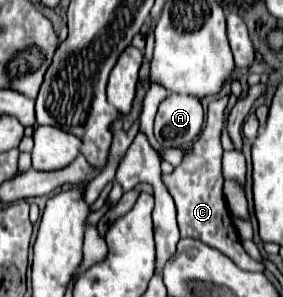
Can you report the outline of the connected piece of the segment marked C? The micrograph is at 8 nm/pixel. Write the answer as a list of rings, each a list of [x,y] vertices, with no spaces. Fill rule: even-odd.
[[[226,96],[218,98],[218,100],[212,100],[208,104],[206,120],[204,120],[204,126],[202,126],[202,132],[200,132],[198,140],[192,144],[190,152],[184,154],[182,162],[174,168],[174,172],[162,176],[162,180],[164,180],[164,184],[168,186],[168,192],[174,198],[182,238],[196,238],[196,240],[220,250],[242,270],[264,272],[264,266],[260,262],[256,262],[254,258],[250,258],[246,254],[246,250],[242,248],[240,238],[238,238],[238,230],[232,224],[232,216],[228,212],[228,206],[226,206],[226,200],[224,200],[224,194],[222,194],[224,178],[222,178],[222,144],[220,144],[220,136],[222,136],[222,130],[224,130],[224,110],[226,110],[226,106],[228,106]]]

